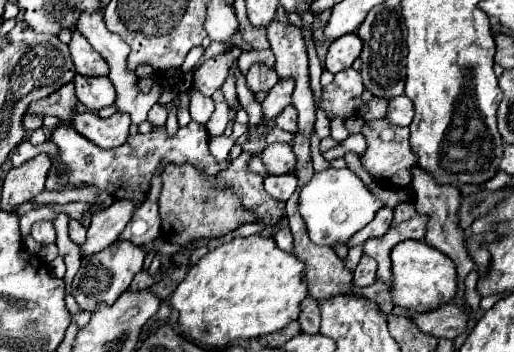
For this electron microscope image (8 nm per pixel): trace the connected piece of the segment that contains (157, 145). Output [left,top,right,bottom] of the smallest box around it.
[46,120,228,208]

